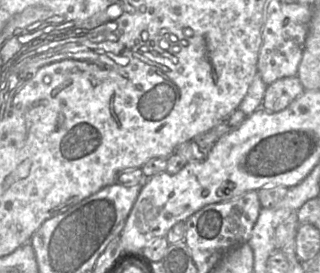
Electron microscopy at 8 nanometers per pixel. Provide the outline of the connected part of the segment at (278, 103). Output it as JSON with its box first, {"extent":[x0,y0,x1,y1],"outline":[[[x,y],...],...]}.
{"extent":[261,76,304,112],"outline":[[[297,76],[282,78],[267,86],[261,108],[268,112],[281,111],[304,92]]]}

